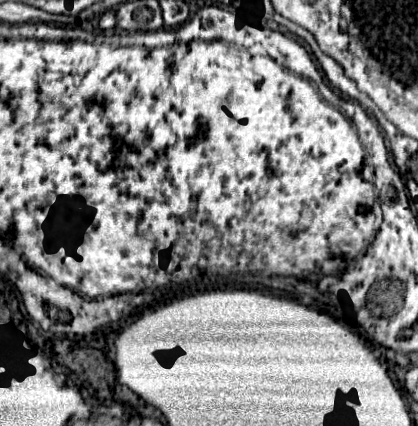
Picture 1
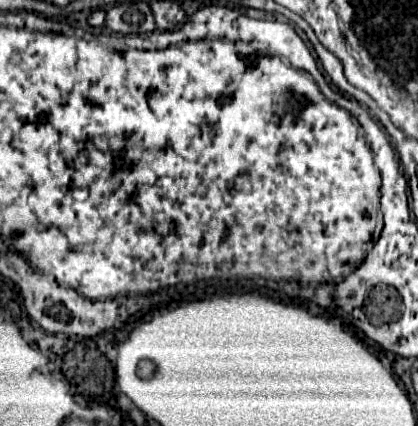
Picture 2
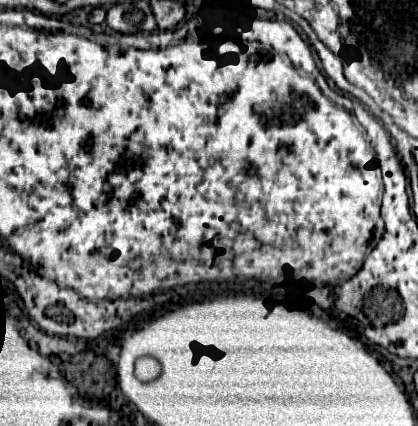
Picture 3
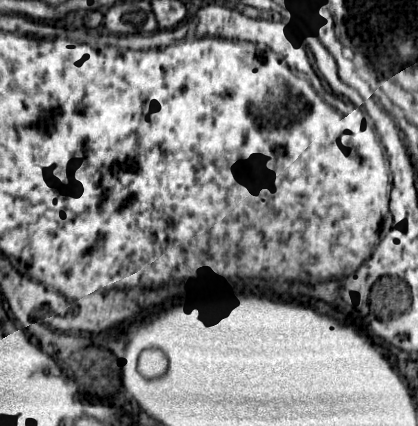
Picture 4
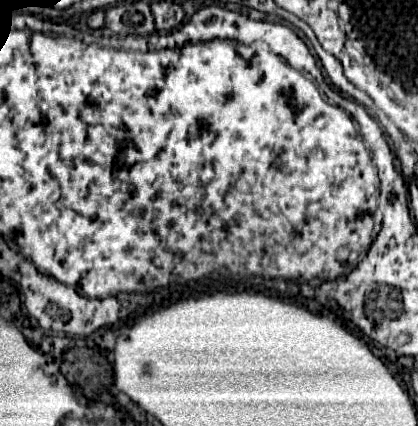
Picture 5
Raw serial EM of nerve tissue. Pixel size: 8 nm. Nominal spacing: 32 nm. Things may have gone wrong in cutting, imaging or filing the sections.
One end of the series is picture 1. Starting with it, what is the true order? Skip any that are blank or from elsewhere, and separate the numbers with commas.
1, 5, 2, 3, 4

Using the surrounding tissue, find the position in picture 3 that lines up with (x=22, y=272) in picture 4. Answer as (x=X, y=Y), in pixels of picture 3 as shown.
(x=34, y=272)

